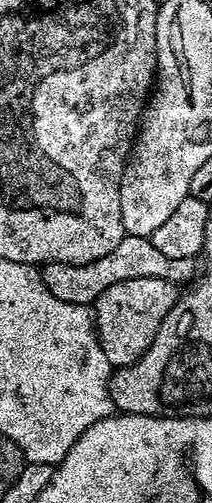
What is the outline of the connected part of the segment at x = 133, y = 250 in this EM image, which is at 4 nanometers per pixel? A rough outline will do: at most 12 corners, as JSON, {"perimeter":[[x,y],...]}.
{"perimeter":[[127,235],[104,259],[48,263],[44,287],[90,307],[128,279],[193,282],[192,257],[168,259]]}

